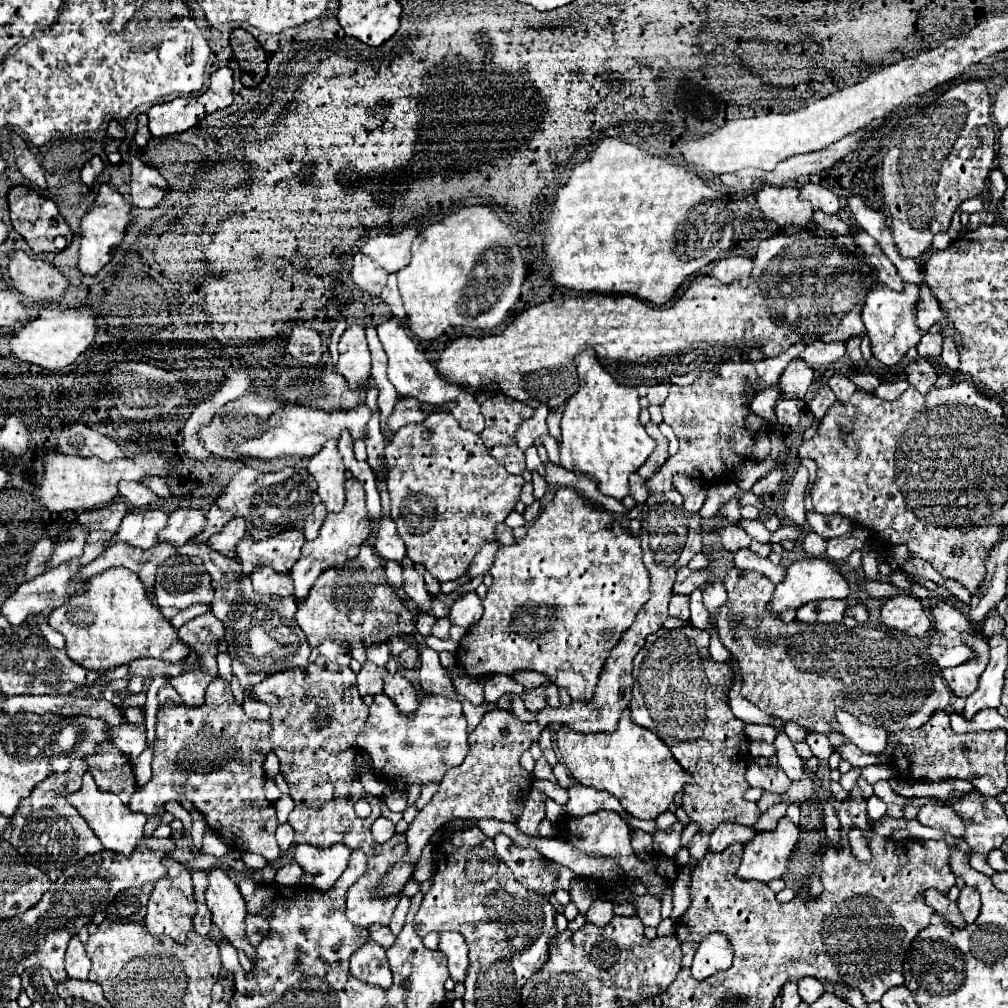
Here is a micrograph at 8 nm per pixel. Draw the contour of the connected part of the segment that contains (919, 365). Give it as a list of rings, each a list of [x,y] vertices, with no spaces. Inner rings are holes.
[[[917,358],[907,366],[907,380],[921,392],[927,394],[937,380],[937,372],[935,368],[929,364],[929,360],[925,358]]]

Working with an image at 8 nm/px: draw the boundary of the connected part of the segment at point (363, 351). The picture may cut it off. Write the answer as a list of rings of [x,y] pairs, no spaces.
[[[351,324],[339,342],[339,362],[335,372],[341,374],[349,390],[357,390],[371,376],[371,352],[367,348],[365,328],[359,324]]]

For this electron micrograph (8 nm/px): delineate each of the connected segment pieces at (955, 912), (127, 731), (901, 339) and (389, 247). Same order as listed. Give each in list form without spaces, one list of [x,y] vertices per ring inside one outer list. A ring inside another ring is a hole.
[[[927,890],[925,892],[925,904],[931,906],[937,914],[945,916],[957,928],[963,928],[965,926],[965,920],[961,918],[961,912],[959,912],[957,904],[953,900],[949,900],[943,892],[939,892],[939,890]]]
[[[125,724],[107,729],[113,734],[113,746],[117,746],[127,758],[137,758],[145,750],[145,724]]]
[[[877,282],[875,288],[867,294],[867,302],[863,306],[861,316],[867,328],[867,336],[871,338],[873,356],[881,364],[895,366],[907,354],[909,348],[919,344],[921,330],[917,328],[917,322],[915,322],[917,302],[919,302],[919,286],[915,284],[905,284],[905,290],[899,294],[899,292],[889,290],[885,284]]]
[[[405,228],[397,234],[385,234],[367,240],[363,254],[381,264],[387,272],[399,272],[411,260],[411,242],[421,234],[419,228]]]

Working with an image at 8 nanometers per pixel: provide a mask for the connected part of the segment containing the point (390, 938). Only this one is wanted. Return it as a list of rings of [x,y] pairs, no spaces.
[[[371,926],[369,928],[369,936],[371,940],[375,940],[377,944],[381,944],[383,948],[391,948],[395,944],[395,934],[387,928],[387,926]]]

